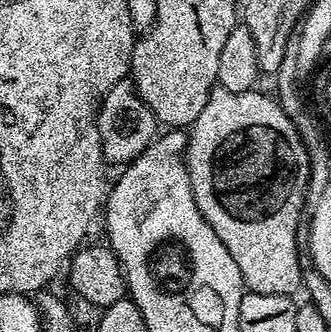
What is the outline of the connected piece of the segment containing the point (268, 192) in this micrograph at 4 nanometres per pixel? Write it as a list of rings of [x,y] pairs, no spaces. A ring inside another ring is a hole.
[[[216,85],[209,93],[209,101],[205,101],[205,109],[201,109],[197,121],[193,121],[187,135],[187,150],[185,152],[187,161],[187,172],[189,173],[189,185],[193,191],[193,201],[205,217],[209,229],[221,237],[221,245],[229,249],[229,257],[237,261],[237,269],[241,269],[244,288],[250,293],[261,293],[262,295],[290,295],[292,297],[300,294],[303,285],[303,270],[299,264],[301,258],[301,227],[299,231],[299,214],[304,214],[304,195],[308,187],[308,179],[311,175],[310,165],[307,161],[305,145],[298,135],[297,129],[291,123],[289,117],[282,111],[282,105],[278,98],[262,95],[259,89],[252,89],[245,93],[229,93],[229,89]]]

